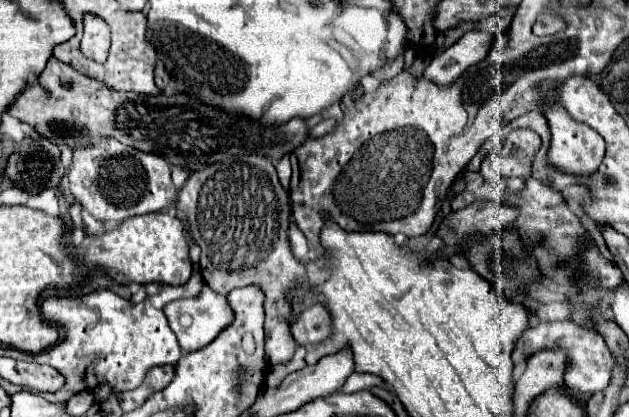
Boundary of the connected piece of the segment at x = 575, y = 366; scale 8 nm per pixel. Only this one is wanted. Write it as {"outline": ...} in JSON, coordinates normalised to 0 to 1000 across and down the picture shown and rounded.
{"outline":[[[895,767],[895,772],[857,772],[854,782],[838,787],[828,811],[835,811],[841,825],[831,830],[828,820],[822,820],[822,835],[816,844],[816,868],[819,873],[838,863],[854,839],[895,835],[901,844],[898,916],[901,916],[905,930],[911,930],[914,940],[924,940],[924,945],[943,945],[943,940],[962,935],[962,926],[968,926],[971,887],[975,887],[975,854],[965,835],[962,815],[946,791],[924,787],[924,782],[917,782],[911,772],[901,772],[901,767]]]}

